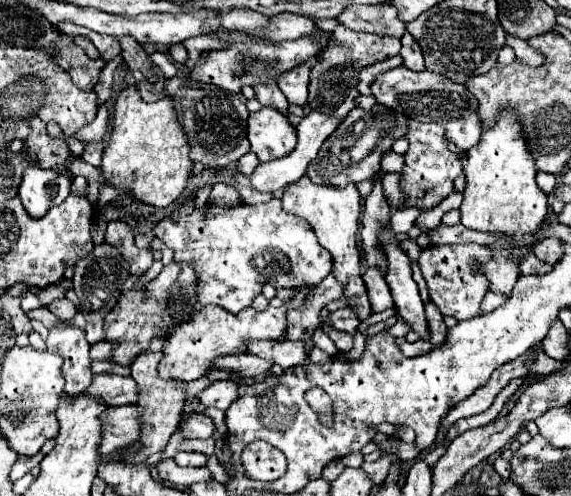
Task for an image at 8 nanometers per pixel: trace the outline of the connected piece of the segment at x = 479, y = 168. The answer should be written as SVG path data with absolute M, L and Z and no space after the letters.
M501 109L495 117L493 127L487 127L483 131L481 141L475 147L471 147L465 155L467 161L463 165L463 173L467 177L467 187L463 193L461 223L469 229L507 235L507 241L495 243L491 261L479 265L477 269L485 273L491 281L491 291L509 295L515 281L519 279L519 265L503 249L511 245L529 249L535 243L535 229L543 223L547 215L547 195L535 183L537 167L533 153L529 151L527 139L523 135L523 123L517 111Z

